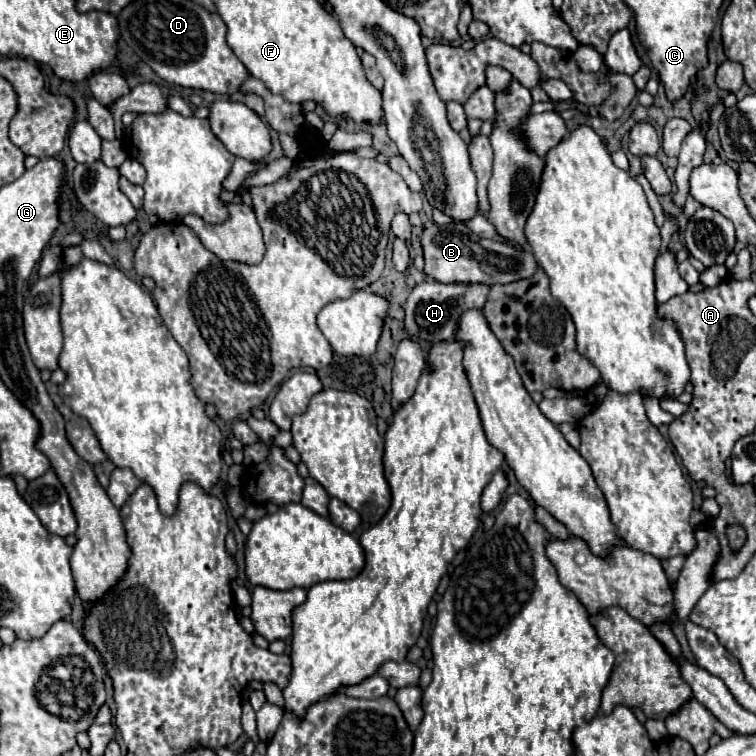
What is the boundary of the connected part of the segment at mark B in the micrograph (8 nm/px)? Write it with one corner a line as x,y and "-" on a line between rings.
434,224
424,230
422,238
424,248
424,272
438,282
452,282
452,284
510,284
516,280
530,278
538,272
538,262
532,256
530,248
514,248
504,242
482,240
478,238
468,226
456,224

